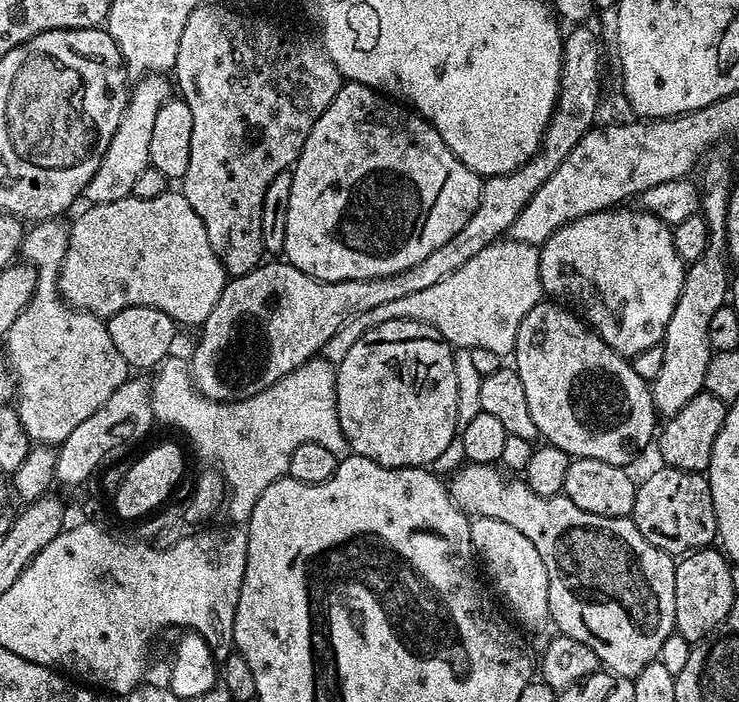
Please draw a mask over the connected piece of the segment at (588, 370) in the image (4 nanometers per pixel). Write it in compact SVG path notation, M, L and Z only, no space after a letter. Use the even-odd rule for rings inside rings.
M541 302L530 310L530 314L526 314L526 318L522 318L522 326L518 326L514 367L518 378L522 378L526 403L530 406L537 433L569 458L594 458L598 462L610 462L623 468L631 465L631 460L651 440L653 443L658 432L658 413L652 401L649 381L638 378L631 363L619 356L577 313L567 307L556 302Z

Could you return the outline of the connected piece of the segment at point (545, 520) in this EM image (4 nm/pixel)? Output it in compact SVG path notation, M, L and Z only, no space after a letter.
M465 463L451 473L446 487L452 495L452 501L463 510L465 516L469 518L485 516L486 518L505 520L510 522L510 526L514 526L514 530L519 530L522 534L526 534L526 538L530 538L530 542L534 542L534 550L538 550L538 554L542 558L542 566L546 566L548 616L550 620L556 623L555 631L557 633L582 642L582 646L590 646L590 650L594 650L594 654L599 658L601 665L605 669L608 667L610 671L617 672L615 675L620 678L634 678L651 660L659 657L663 643L672 636L676 626L676 619L674 618L674 574L676 573L677 561L671 552L658 550L658 546L654 546L654 542L646 542L646 538L642 538L642 530L638 530L638 526L631 518L590 514L590 510L582 510L579 506L574 506L574 502L570 502L570 498L563 494L558 496L534 494L534 490L530 490L530 486L524 483L523 479L509 478L496 464Z

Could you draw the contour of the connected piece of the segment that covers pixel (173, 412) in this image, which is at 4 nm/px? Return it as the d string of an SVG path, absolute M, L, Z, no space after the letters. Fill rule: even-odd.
M177 354L169 355L168 359L155 369L151 377L152 415L170 427L180 427L188 435L188 440L208 460L213 460L220 477L224 479L227 492L226 512L233 516L233 521L247 522L256 505L256 499L275 480L288 475L290 454L302 446L302 442L318 442L318 446L326 446L330 454L337 458L349 455L350 449L346 442L346 434L342 434L342 426L338 422L338 406L336 405L336 368L323 358L307 360L290 374L278 378L274 386L241 400L211 400L201 394L192 385L190 364Z

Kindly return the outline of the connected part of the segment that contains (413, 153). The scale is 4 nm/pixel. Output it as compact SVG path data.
M351 82L341 83L334 102L314 122L291 174L283 259L314 278L330 282L369 280L410 270L470 222L482 183L419 112L375 88Z

